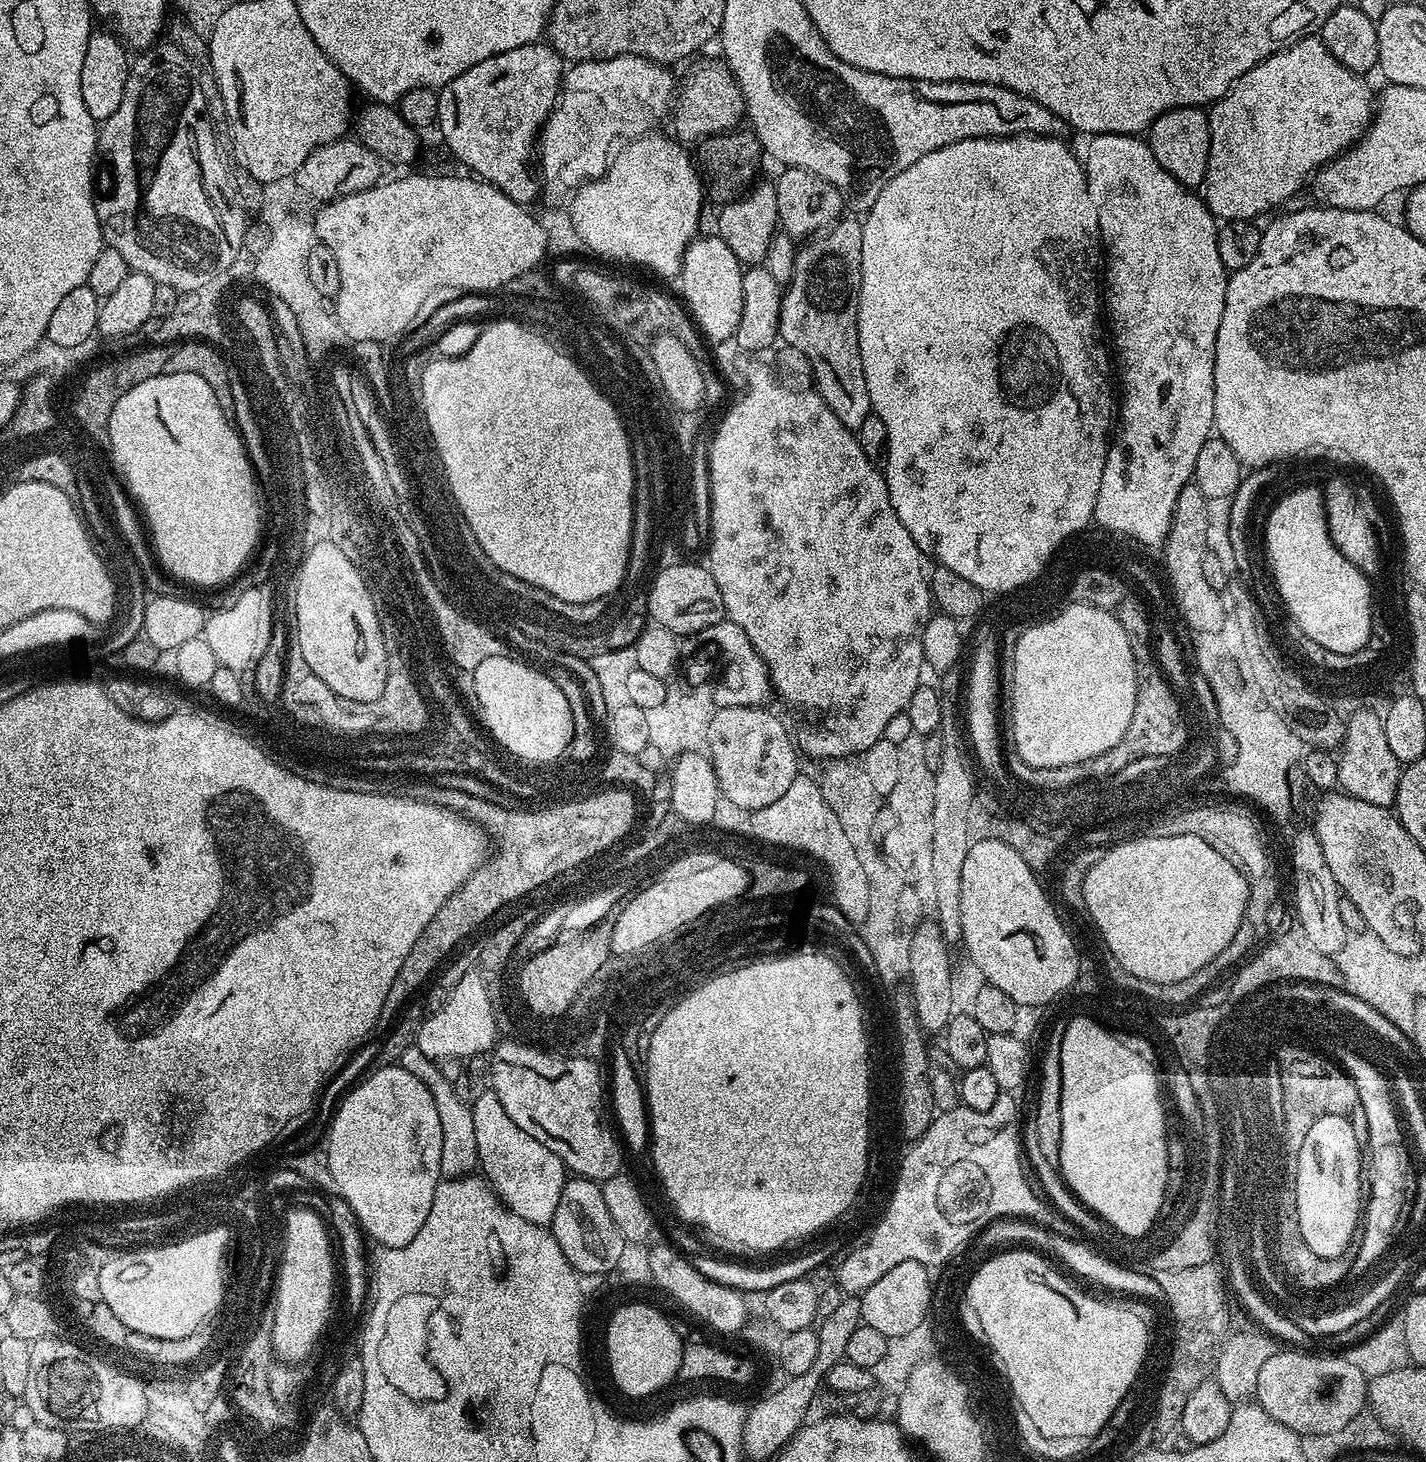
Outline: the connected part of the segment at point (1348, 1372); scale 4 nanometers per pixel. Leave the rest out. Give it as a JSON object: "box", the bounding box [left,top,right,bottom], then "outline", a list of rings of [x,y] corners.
{"box":[1254,1350,1370,1438],"outline":[[[1277,1350],[1274,1355],[1263,1363],[1261,1370],[1258,1373],[1257,1388],[1254,1393],[1255,1403],[1262,1406],[1262,1410],[1266,1410],[1266,1414],[1270,1414],[1270,1418],[1274,1418],[1274,1422],[1282,1422],[1282,1426],[1286,1426],[1289,1430],[1296,1433],[1297,1436],[1303,1438],[1308,1435],[1329,1434],[1334,1431],[1342,1431],[1349,1427],[1348,1423],[1359,1414],[1360,1411],[1365,1411],[1366,1401],[1368,1398],[1368,1386],[1370,1383],[1369,1377],[1364,1375],[1357,1364],[1350,1362],[1347,1355],[1341,1356],[1311,1356],[1308,1350]]]}

